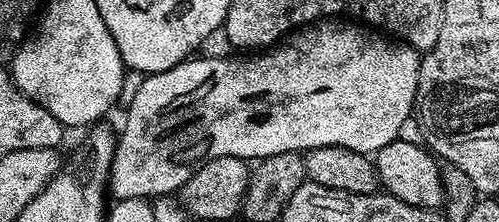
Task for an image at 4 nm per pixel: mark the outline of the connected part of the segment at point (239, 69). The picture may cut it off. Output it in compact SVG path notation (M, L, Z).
M349 19L318 20L312 27L294 32L284 45L285 49L273 47L256 55L197 55L162 73L148 74L127 107L129 114L109 168L108 192L117 201L173 195L200 165L220 157L260 159L328 145L373 155L398 140L399 129L415 109L418 50Z

